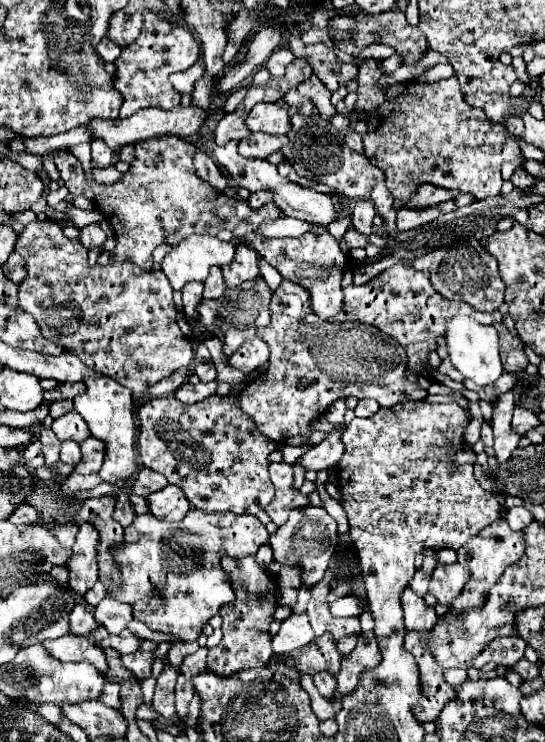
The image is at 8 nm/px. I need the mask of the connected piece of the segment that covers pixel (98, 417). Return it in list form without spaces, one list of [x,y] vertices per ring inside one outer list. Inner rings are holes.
[[[108,376],[88,378],[84,380],[86,392],[74,396],[74,408],[76,412],[86,420],[90,426],[90,432],[94,438],[102,440],[106,448],[104,466],[100,468],[100,478],[104,482],[114,482],[118,478],[130,478],[136,472],[136,452],[134,452],[134,398],[132,390],[124,388],[116,380]]]

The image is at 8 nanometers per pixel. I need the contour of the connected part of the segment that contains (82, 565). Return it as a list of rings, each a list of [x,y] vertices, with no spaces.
[[[84,522],[72,548],[72,560],[68,560],[68,586],[76,594],[84,594],[98,582],[98,544],[100,534],[96,526]]]

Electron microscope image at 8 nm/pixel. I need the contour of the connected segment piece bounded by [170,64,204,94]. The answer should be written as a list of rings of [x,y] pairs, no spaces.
[[[194,64],[192,68],[188,68],[180,74],[172,74],[170,82],[180,94],[190,94],[194,90],[194,82],[202,76],[202,72],[204,72],[204,68],[200,64]]]

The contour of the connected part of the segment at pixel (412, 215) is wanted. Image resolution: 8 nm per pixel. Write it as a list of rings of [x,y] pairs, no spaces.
[[[452,200],[444,202],[444,204],[438,204],[438,206],[432,206],[432,208],[422,208],[422,210],[402,208],[402,210],[398,210],[396,224],[398,224],[398,230],[404,232],[404,230],[416,228],[416,226],[422,226],[422,224],[426,224],[430,220],[436,220],[440,214],[446,214],[448,210],[456,210]]]

